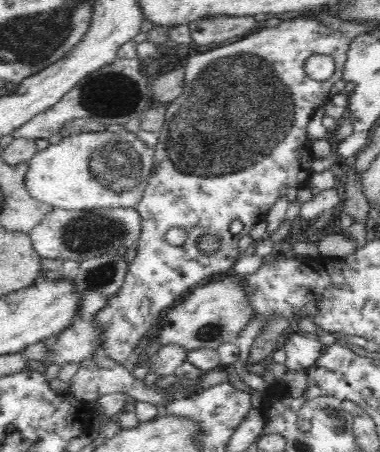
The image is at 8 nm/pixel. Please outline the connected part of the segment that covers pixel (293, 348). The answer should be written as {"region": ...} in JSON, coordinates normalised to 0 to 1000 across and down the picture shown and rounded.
{"region":[[[776,737],[750,750],[745,768],[753,774],[753,823],[792,823],[829,805],[845,783],[847,763],[834,746]]]}

